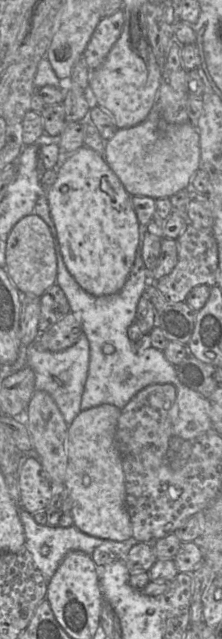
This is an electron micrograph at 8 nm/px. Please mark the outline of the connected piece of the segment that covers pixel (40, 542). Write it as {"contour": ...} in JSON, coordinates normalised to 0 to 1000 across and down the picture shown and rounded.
{"contour":[[[81,793],[81,806],[108,825],[108,856],[135,864],[158,887],[180,894],[198,908],[212,911],[212,915],[230,909],[266,883],[311,864],[365,862],[396,869],[410,869],[428,862],[428,859],[459,859],[486,861],[527,873],[563,873],[586,858],[604,851],[622,850],[599,842],[550,848],[446,844],[374,834],[338,823],[320,823],[306,826],[216,822],[185,823],[158,817],[158,814],[149,812],[149,806],[122,801],[104,793]]]}

